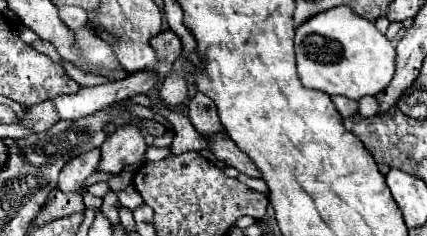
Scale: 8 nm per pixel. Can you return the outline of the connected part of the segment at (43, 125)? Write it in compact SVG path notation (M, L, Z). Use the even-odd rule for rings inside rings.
M50 100L36 104L32 110L26 110L24 116L18 116L18 118L20 118L20 122L24 122L34 132L44 132L60 120L58 114L54 112L54 106L52 106Z

